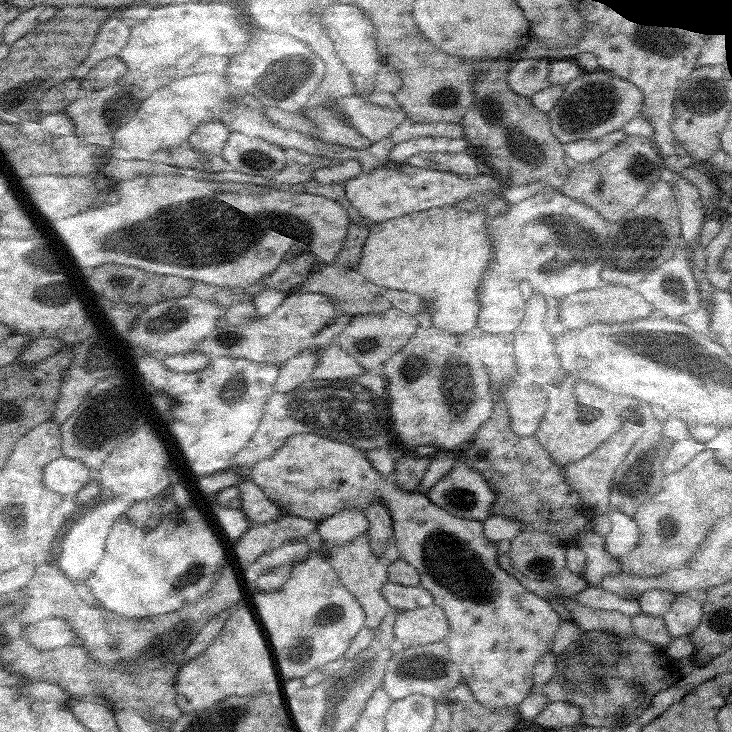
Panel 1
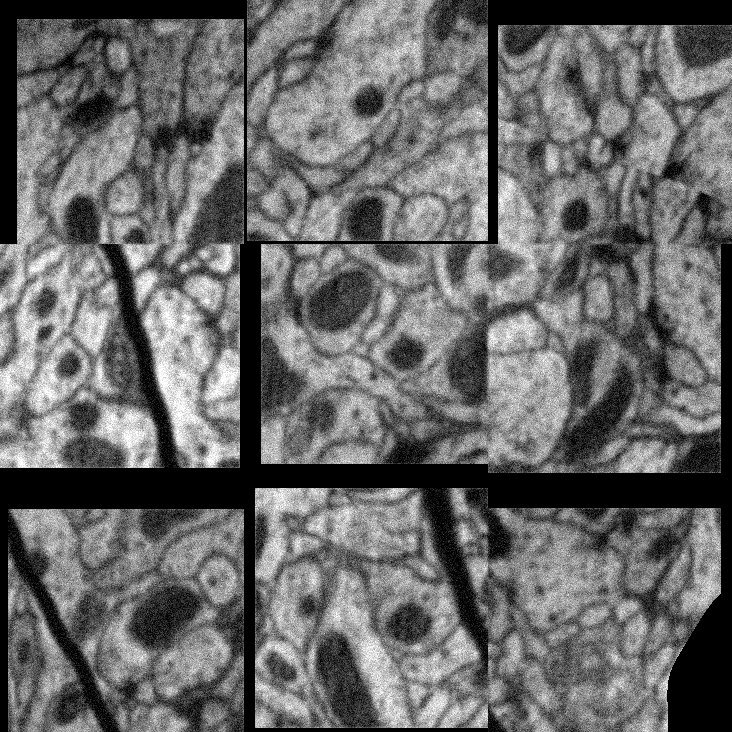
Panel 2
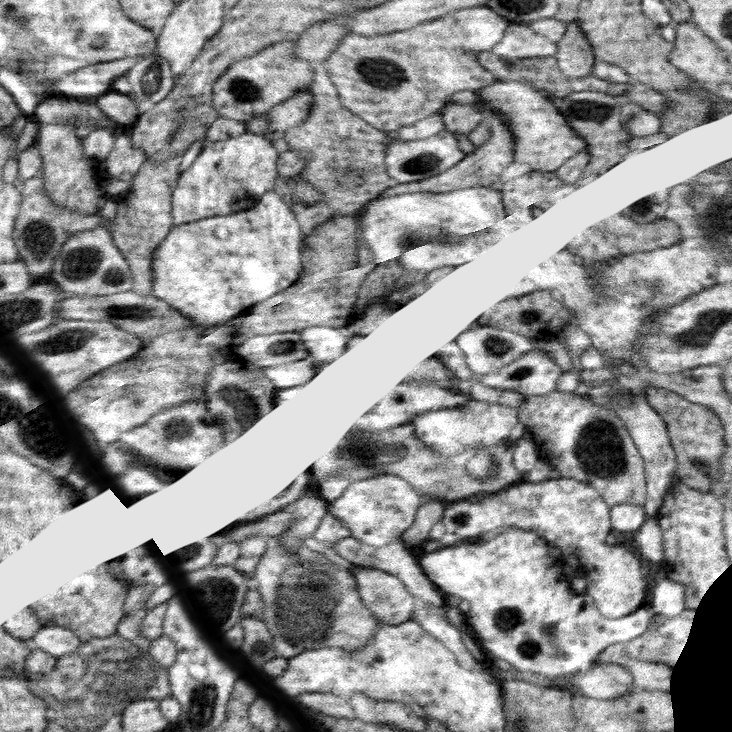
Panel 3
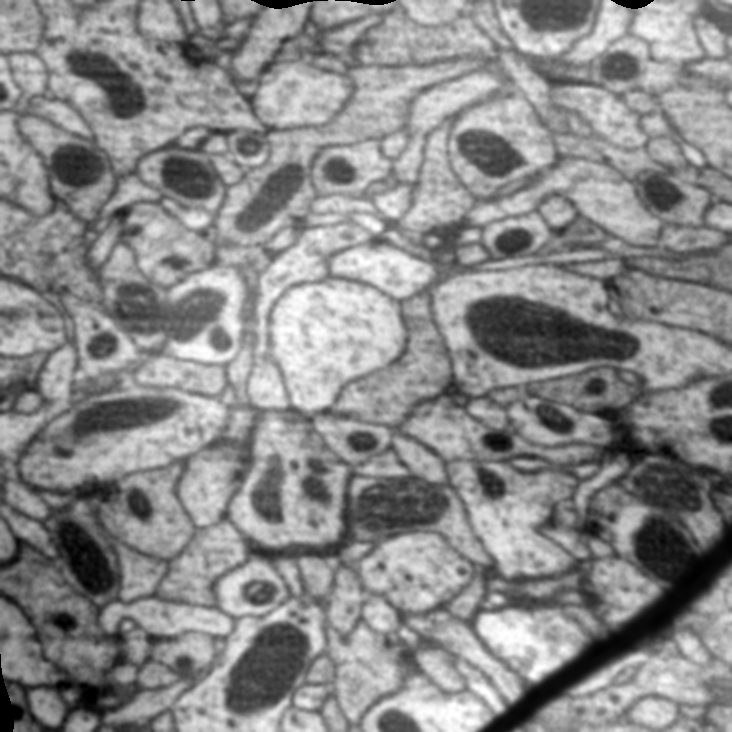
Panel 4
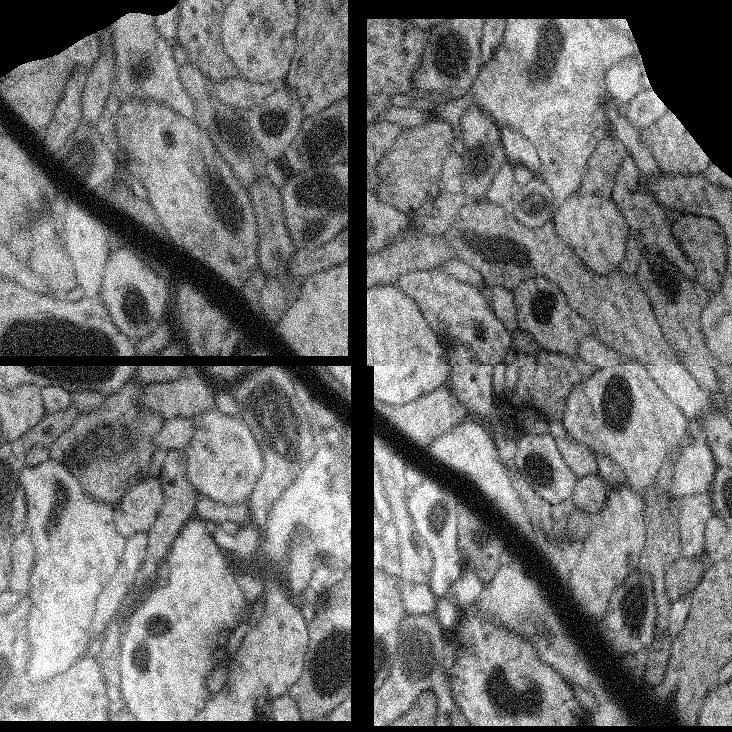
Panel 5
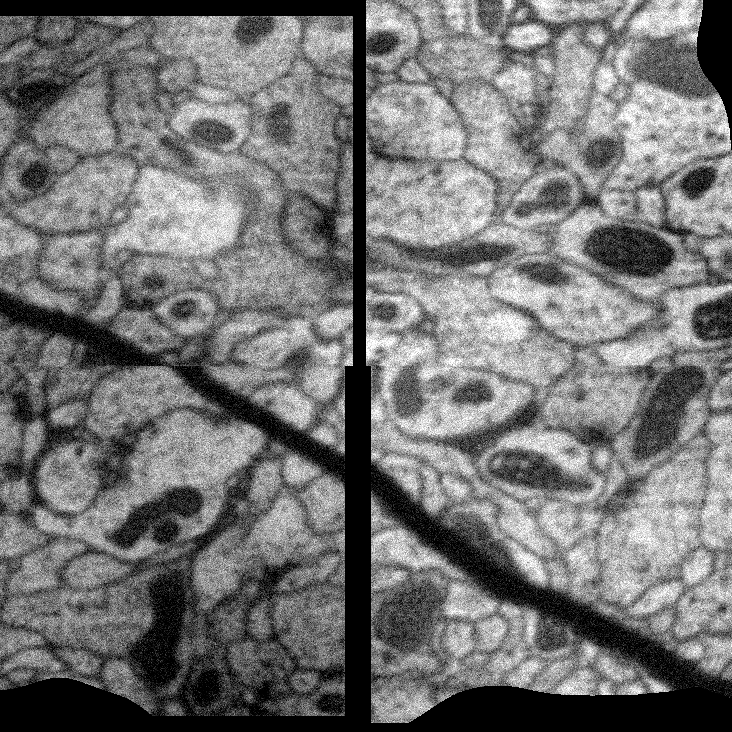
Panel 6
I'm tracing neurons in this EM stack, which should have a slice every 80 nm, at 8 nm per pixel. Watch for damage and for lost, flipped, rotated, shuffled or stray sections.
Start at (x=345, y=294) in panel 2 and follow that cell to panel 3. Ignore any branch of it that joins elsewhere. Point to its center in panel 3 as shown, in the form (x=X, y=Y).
(x=56, y=110)

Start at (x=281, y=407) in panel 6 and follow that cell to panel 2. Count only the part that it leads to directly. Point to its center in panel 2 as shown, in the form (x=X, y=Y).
(x=555, y=569)

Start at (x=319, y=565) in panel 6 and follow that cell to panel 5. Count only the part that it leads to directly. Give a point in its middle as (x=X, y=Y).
(x=22, y=556)

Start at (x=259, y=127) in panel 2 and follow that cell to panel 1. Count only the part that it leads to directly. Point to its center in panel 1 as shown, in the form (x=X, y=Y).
(x=294, y=554)

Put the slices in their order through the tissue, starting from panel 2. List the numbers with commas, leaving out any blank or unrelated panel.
2, 1, 4, 5, 3, 6

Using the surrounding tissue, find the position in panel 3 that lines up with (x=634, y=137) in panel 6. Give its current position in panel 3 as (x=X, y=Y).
(x=3, y=214)

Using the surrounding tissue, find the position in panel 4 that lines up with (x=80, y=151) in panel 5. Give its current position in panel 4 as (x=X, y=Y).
(x=60, y=526)

